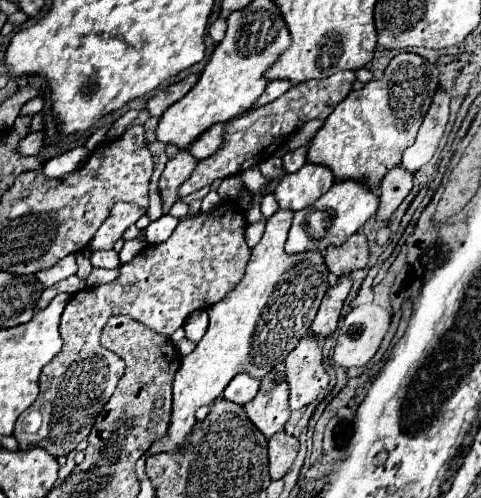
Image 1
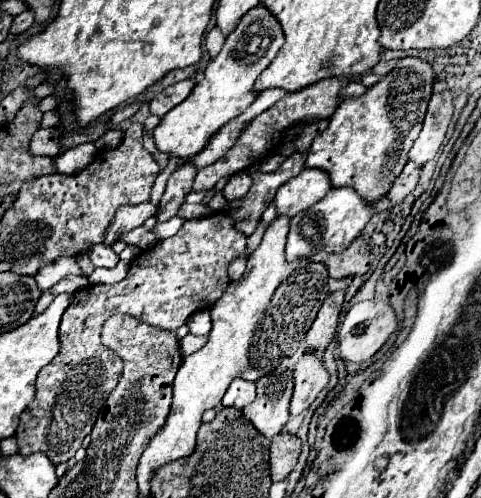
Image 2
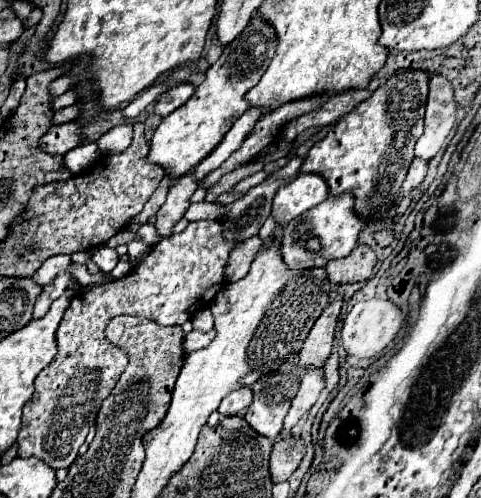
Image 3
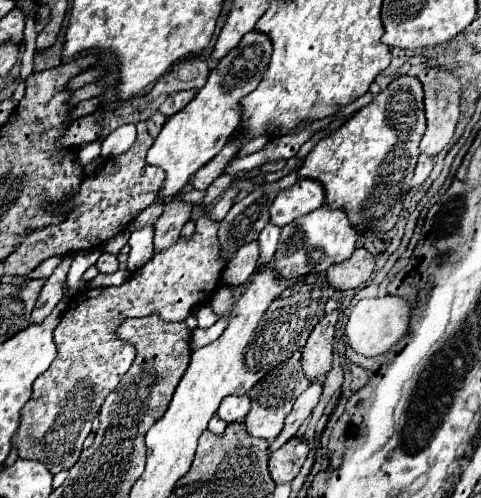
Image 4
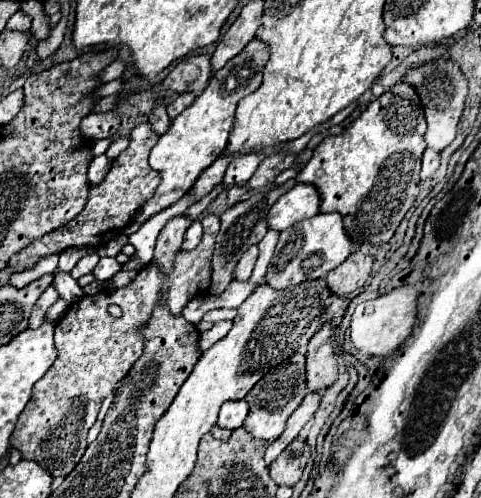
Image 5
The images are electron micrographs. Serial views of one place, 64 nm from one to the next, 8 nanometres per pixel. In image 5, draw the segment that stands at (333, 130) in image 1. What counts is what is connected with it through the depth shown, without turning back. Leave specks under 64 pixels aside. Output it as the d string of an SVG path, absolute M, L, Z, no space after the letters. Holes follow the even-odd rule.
M398 82L374 100L340 136L328 136L316 152L314 149L300 152L294 166L280 173L275 184L282 185L292 178L314 184L320 194L320 212L342 214L346 234L354 244L382 246L390 242L418 196L420 166L426 148L424 132L426 118L416 90L410 84ZM301 163L306 164L302 170Z

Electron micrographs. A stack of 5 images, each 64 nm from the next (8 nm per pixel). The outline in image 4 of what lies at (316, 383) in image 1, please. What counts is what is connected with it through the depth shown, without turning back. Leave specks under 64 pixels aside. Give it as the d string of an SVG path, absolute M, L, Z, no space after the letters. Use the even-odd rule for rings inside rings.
M310 384L304 394L298 396L292 412L286 416L286 424L284 424L284 430L280 432L280 436L268 446L268 454L272 454L274 450L282 448L290 438L296 436L298 428L302 426L302 422L312 414L312 410L316 408L318 400L320 400L320 394L322 394L322 386L320 384Z

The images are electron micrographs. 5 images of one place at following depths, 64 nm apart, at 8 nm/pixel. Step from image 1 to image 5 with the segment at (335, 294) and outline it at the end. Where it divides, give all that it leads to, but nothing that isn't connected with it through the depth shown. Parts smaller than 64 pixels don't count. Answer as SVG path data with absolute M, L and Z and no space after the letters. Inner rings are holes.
M332 324L320 328L310 344L306 354L306 386L308 392L320 392L330 388L338 380L338 364L332 350Z

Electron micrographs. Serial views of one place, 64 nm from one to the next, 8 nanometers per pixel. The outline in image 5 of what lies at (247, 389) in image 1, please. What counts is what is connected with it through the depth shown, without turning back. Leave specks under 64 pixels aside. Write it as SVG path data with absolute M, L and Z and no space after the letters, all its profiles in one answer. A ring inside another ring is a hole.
M246 400L228 402L228 404L224 404L224 408L220 410L218 426L220 426L220 428L226 428L226 430L236 430L236 428L242 426L246 414L248 414L248 404L246 404Z

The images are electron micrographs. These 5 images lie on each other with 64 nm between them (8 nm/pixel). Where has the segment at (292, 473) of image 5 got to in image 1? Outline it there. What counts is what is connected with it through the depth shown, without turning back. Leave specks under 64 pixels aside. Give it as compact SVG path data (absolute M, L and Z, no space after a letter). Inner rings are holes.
M278 432L268 440L268 456L270 456L270 478L280 480L292 466L298 454L298 438L288 432Z

